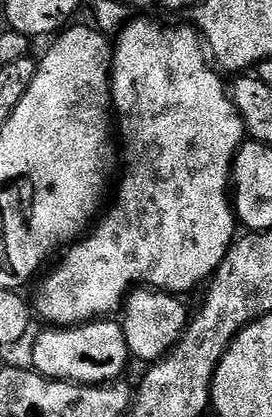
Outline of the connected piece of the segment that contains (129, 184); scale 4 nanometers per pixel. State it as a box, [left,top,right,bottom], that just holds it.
[33,18,245,328]

